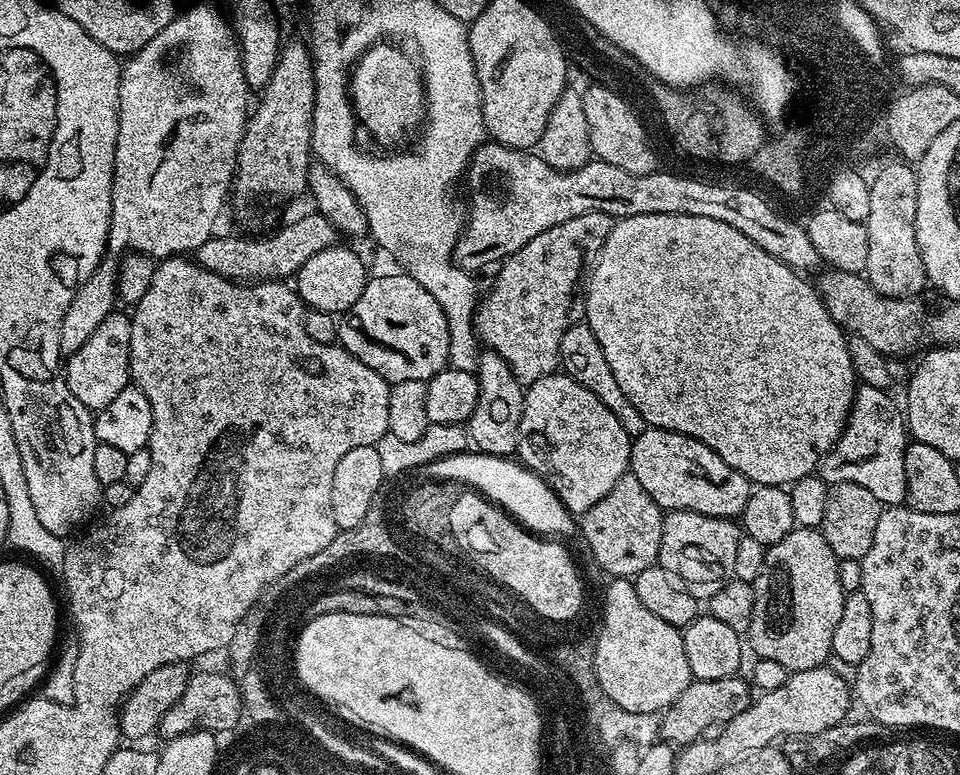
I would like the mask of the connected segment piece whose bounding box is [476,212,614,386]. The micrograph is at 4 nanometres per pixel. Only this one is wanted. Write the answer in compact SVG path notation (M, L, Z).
M587 212L586 214L578 214L578 218L570 218L570 222L562 222L558 226L550 226L550 230L542 230L542 234L538 234L538 238L530 238L530 242L526 242L526 246L522 246L522 250L518 250L513 256L507 257L499 265L499 268L501 267L500 273L497 274L496 281L492 284L492 292L486 293L485 296L483 293L476 310L476 336L478 340L484 343L485 349L502 354L502 358L506 358L514 378L518 378L518 382L522 386L538 382L538 378L543 376L553 375L560 368L562 334L566 334L566 330L570 330L570 326L579 324L584 320L584 293L588 287L588 277L592 275L592 270L596 267L596 259L600 256L600 251L610 234L613 223L614 217L610 214Z

